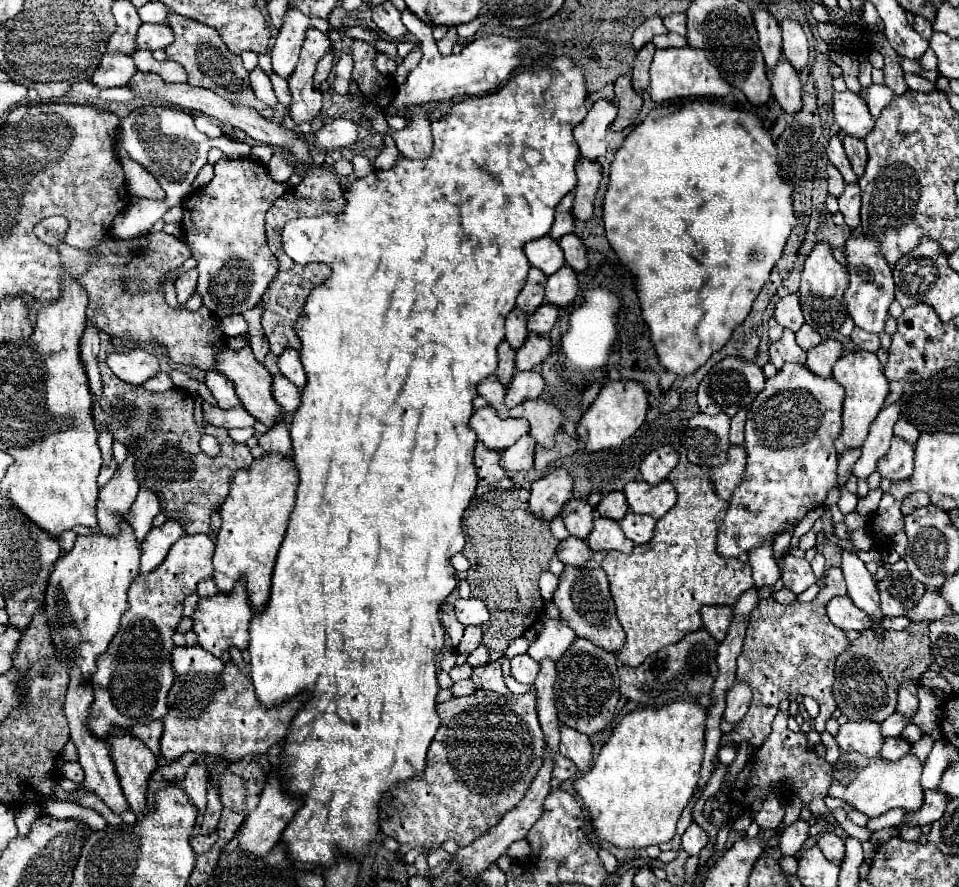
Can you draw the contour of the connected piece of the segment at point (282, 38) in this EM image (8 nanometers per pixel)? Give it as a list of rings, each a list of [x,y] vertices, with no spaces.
[[[289,9],[285,15],[285,23],[277,35],[275,47],[271,49],[271,59],[273,59],[273,71],[283,77],[289,79],[295,71],[295,65],[299,61],[299,51],[303,45],[303,37],[305,37],[305,29],[315,27],[323,33],[329,31],[329,21],[327,19],[309,19],[303,13],[299,13],[297,9]]]

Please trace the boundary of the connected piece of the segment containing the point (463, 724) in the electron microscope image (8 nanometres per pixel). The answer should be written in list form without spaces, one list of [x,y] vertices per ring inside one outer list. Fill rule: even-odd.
[[[479,689],[467,697],[451,697],[437,705],[441,725],[431,741],[423,783],[399,783],[383,799],[381,825],[389,827],[389,835],[400,845],[400,854],[417,847],[437,849],[447,839],[467,845],[511,811],[529,789],[533,777],[543,763],[543,733],[535,717],[535,691],[525,695],[499,695]]]

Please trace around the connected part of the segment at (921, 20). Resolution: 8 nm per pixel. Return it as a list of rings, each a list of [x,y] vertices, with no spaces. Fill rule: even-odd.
[[[915,15],[915,21],[913,21],[913,29],[923,37],[923,39],[929,39],[931,37],[931,33],[933,33],[933,27],[931,27],[931,23],[925,19],[925,17],[921,17],[921,15]]]

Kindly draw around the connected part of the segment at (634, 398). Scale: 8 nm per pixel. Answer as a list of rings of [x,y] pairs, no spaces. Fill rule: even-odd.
[[[635,381],[607,383],[601,387],[597,399],[591,403],[591,407],[577,425],[579,441],[585,445],[587,453],[615,449],[641,427],[641,423],[645,421],[645,413],[647,413],[647,391],[639,383]]]

